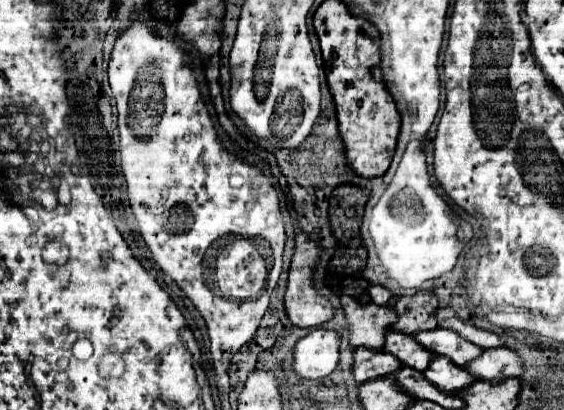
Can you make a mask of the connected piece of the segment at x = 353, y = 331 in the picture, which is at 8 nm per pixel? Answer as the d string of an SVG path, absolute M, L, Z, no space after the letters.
M349 301L345 307L345 321L349 325L349 345L353 349L359 349L359 347L365 347L365 349L381 349L383 343L385 343L385 331L387 327L397 319L397 315L393 313L393 309L389 307L381 307L381 305L375 305L375 303L357 303L357 301Z

